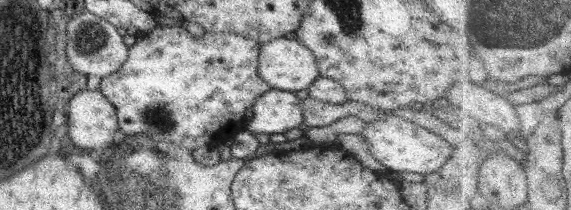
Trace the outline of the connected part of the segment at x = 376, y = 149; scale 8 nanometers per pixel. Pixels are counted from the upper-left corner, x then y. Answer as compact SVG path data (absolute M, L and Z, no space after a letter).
M393 114L365 122L365 128L359 132L359 137L365 139L365 143L369 145L369 153L387 168L387 172L409 171L409 173L421 173L430 179L436 177L441 165L444 165L453 153L460 150L427 128Z

